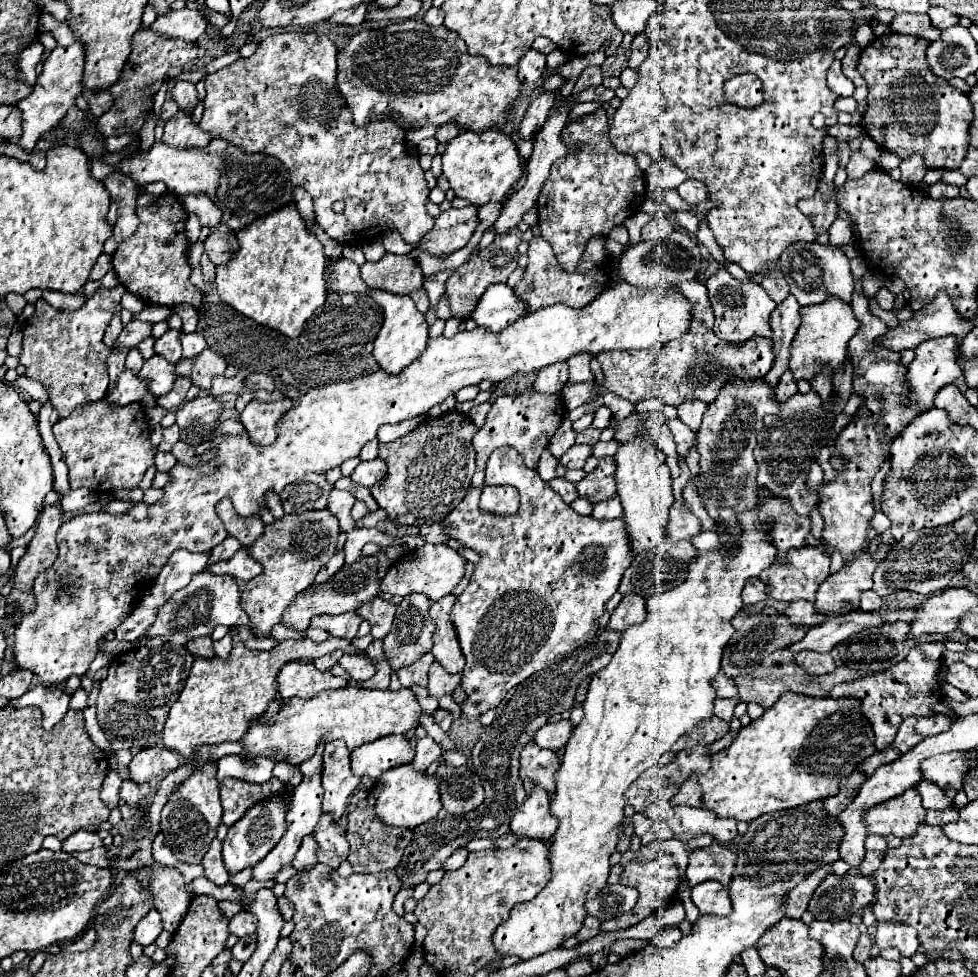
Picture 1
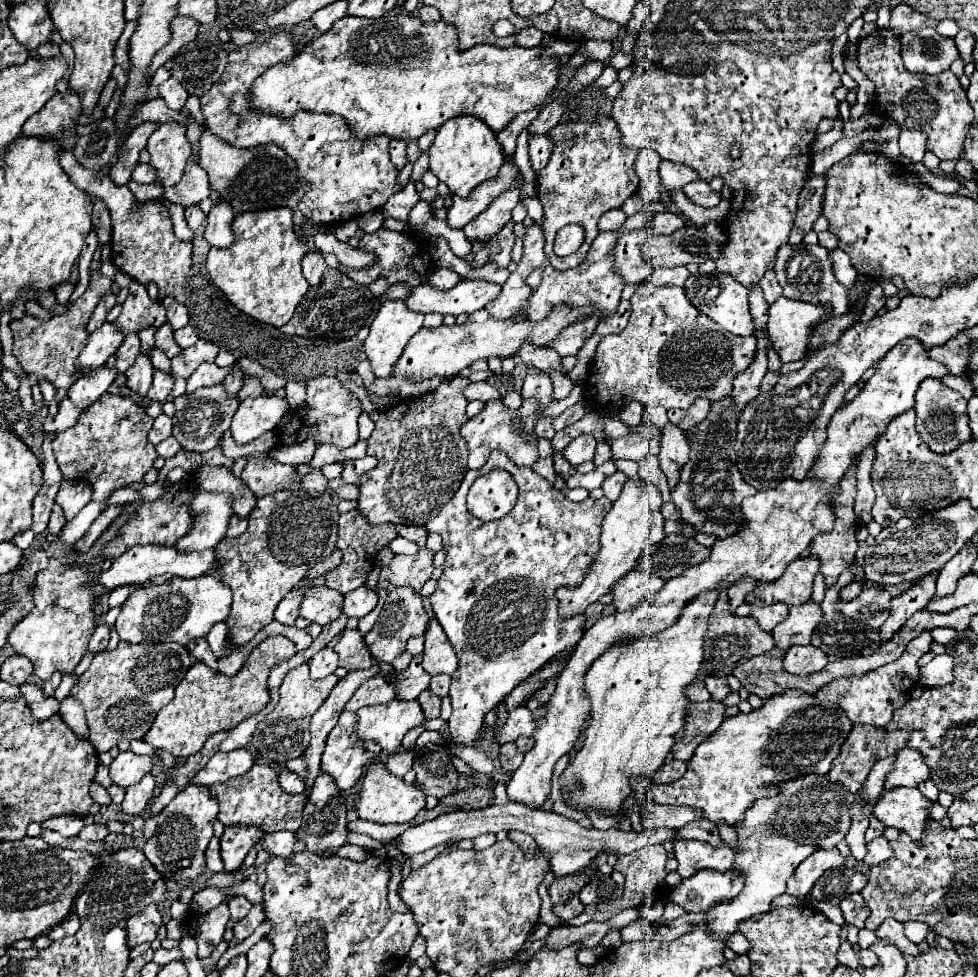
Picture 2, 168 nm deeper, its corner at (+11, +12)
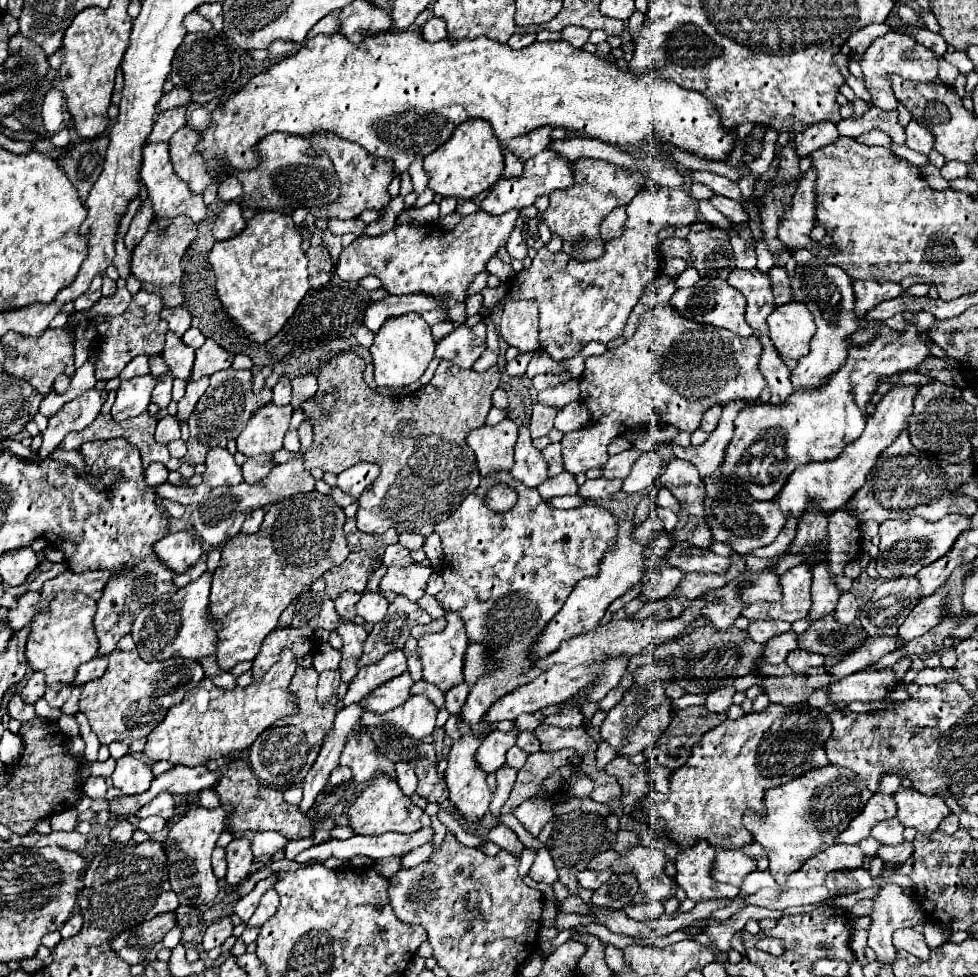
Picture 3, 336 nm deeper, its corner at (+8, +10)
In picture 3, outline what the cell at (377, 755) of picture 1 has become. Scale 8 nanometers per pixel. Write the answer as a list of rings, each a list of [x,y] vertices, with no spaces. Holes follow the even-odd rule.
[[[412,695],[404,705],[384,713],[384,715],[364,713],[360,723],[372,725],[372,727],[388,723],[392,727],[406,731],[414,739],[424,739],[436,729],[436,713],[438,713],[438,709],[436,709],[436,705],[432,705],[432,701],[428,697]]]

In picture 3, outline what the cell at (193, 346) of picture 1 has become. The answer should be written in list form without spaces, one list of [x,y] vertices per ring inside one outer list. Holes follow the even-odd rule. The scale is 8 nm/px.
[[[190,327],[184,335],[182,335],[182,341],[188,345],[188,347],[192,347],[192,349],[198,349],[198,347],[202,347],[204,345],[204,341],[206,341],[206,337],[200,333],[200,329],[196,329],[196,327]]]

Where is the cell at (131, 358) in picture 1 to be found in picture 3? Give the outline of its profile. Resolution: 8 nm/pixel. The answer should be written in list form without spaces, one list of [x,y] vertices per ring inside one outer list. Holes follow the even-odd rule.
[[[140,355],[136,359],[132,359],[120,373],[120,379],[132,379],[132,377],[140,377],[140,375],[148,375],[148,357]]]

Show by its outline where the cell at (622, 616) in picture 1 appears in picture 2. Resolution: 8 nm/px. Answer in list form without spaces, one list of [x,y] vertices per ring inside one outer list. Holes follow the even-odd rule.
[[[631,571],[613,585],[613,591],[609,595],[613,597],[615,609],[625,611],[637,607],[637,603],[641,603],[643,599],[649,599],[653,593],[661,589],[661,585],[663,581],[655,575],[643,571]]]

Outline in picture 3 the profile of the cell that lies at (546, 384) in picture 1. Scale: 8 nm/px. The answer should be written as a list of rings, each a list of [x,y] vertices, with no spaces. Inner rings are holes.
[[[536,403],[534,409],[532,409],[532,419],[530,419],[532,439],[542,437],[542,435],[548,435],[550,429],[554,427],[554,417],[556,417],[556,411],[552,407],[546,407],[542,403]]]

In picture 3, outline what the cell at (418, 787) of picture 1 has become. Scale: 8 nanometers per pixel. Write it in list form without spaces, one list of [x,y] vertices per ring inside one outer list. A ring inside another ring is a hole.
[[[386,775],[374,777],[368,787],[360,793],[360,797],[354,801],[354,805],[348,809],[348,827],[354,831],[354,835],[384,835],[388,831],[398,831],[398,833],[414,833],[418,831],[422,809],[416,807],[410,797],[406,797],[398,783],[392,781]]]

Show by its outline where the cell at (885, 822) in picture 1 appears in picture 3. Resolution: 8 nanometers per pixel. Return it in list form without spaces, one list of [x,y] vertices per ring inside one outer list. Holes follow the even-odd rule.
[[[912,787],[900,789],[894,799],[898,803],[898,819],[902,825],[914,827],[924,835],[936,831],[940,821],[952,813],[942,797],[922,795]]]

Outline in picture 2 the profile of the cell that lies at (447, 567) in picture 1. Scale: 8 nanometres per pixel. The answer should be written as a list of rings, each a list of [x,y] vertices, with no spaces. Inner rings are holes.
[[[421,547],[415,555],[395,555],[389,565],[381,567],[379,581],[389,581],[393,587],[409,585],[415,591],[421,591],[423,583],[431,579],[435,553],[427,547]]]

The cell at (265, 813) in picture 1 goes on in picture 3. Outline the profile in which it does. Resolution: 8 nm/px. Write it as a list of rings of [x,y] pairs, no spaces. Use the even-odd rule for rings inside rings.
[[[246,837],[234,839],[228,847],[226,847],[226,859],[228,859],[228,873],[226,873],[226,881],[228,885],[236,887],[240,885],[252,869],[252,849],[250,849],[250,841]]]

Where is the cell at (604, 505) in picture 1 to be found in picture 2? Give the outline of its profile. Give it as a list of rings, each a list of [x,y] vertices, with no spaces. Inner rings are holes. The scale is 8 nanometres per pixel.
[[[617,471],[615,475],[611,475],[609,479],[605,479],[605,483],[601,485],[601,489],[603,489],[603,493],[605,493],[605,497],[613,503],[617,497],[619,497],[619,493],[621,493],[621,487],[623,487],[623,481],[625,479],[625,473],[621,473],[621,471]]]

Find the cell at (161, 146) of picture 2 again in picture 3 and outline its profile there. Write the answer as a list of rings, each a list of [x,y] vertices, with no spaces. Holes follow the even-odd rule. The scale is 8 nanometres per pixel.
[[[148,143],[144,147],[144,163],[142,163],[142,181],[148,189],[148,197],[154,211],[154,221],[160,229],[166,229],[174,217],[188,215],[194,223],[200,223],[206,217],[206,205],[202,201],[202,195],[196,195],[190,191],[190,187],[174,173],[174,167],[170,163],[168,143]]]

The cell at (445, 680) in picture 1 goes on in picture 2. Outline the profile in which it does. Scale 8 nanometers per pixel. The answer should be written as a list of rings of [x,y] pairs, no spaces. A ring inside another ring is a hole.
[[[415,655],[411,665],[407,667],[405,673],[395,675],[395,679],[399,681],[397,685],[397,697],[403,701],[411,701],[417,699],[421,691],[425,691],[429,687],[429,673],[421,667],[421,655]]]

